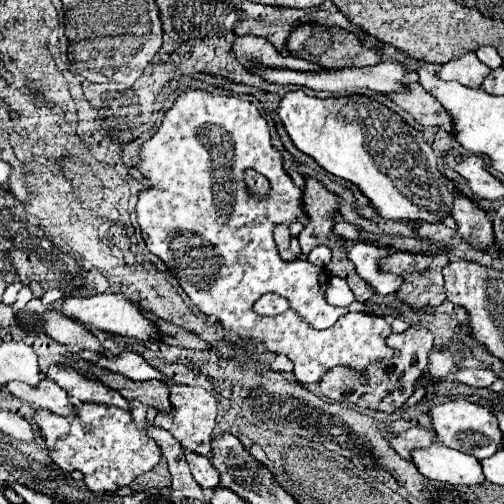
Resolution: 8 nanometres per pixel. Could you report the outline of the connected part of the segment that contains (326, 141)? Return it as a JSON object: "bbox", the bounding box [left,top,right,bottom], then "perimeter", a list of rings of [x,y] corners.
{"bbox":[276,90,452,222],"perimeter":[[[294,90],[280,98],[276,112],[296,148],[312,156],[324,170],[332,172],[334,176],[346,178],[360,186],[382,218],[418,218],[426,222],[438,222],[442,216],[450,214],[452,182],[438,172],[434,150],[426,144],[424,136],[416,128],[406,124],[388,106],[362,94],[342,98],[312,98],[306,96],[304,90]]]}

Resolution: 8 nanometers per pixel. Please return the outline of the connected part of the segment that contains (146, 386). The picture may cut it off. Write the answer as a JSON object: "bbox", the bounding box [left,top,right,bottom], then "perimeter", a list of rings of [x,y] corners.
{"bbox":[92,366,172,414],"perimeter":[[[92,366],[92,372],[96,378],[100,378],[102,384],[110,386],[112,390],[118,390],[126,400],[138,400],[144,406],[156,408],[162,414],[168,414],[168,410],[172,410],[172,404],[168,400],[168,388],[160,380],[132,382],[128,378],[122,378],[120,374],[114,374],[114,372],[108,372],[102,368],[94,368],[94,366]]]}

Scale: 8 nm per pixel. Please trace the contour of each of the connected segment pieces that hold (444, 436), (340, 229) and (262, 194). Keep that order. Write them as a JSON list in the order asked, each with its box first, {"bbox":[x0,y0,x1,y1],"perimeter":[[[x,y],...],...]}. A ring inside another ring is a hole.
[{"bbox":[430,400,502,460],"perimeter":[[[452,400],[440,406],[432,406],[430,418],[444,446],[460,450],[464,454],[472,454],[478,460],[484,460],[492,456],[498,448],[502,448],[502,432],[498,428],[498,420],[486,404],[470,402],[470,400]]]},{"bbox":[334,220,362,240],"perimeter":[[[340,220],[334,226],[334,232],[340,234],[340,236],[344,236],[344,238],[348,238],[348,240],[356,240],[356,234],[360,234],[360,230],[362,230],[360,226],[356,226],[352,222],[344,222],[344,220]]]},{"bbox":[244,170,270,198],"perimeter":[[[244,170],[244,182],[248,186],[248,192],[256,198],[266,198],[268,190],[270,190],[270,182],[258,174],[256,170]]]}]

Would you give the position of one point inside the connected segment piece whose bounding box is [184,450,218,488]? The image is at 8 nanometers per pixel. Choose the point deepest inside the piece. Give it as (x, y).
(204, 473)

